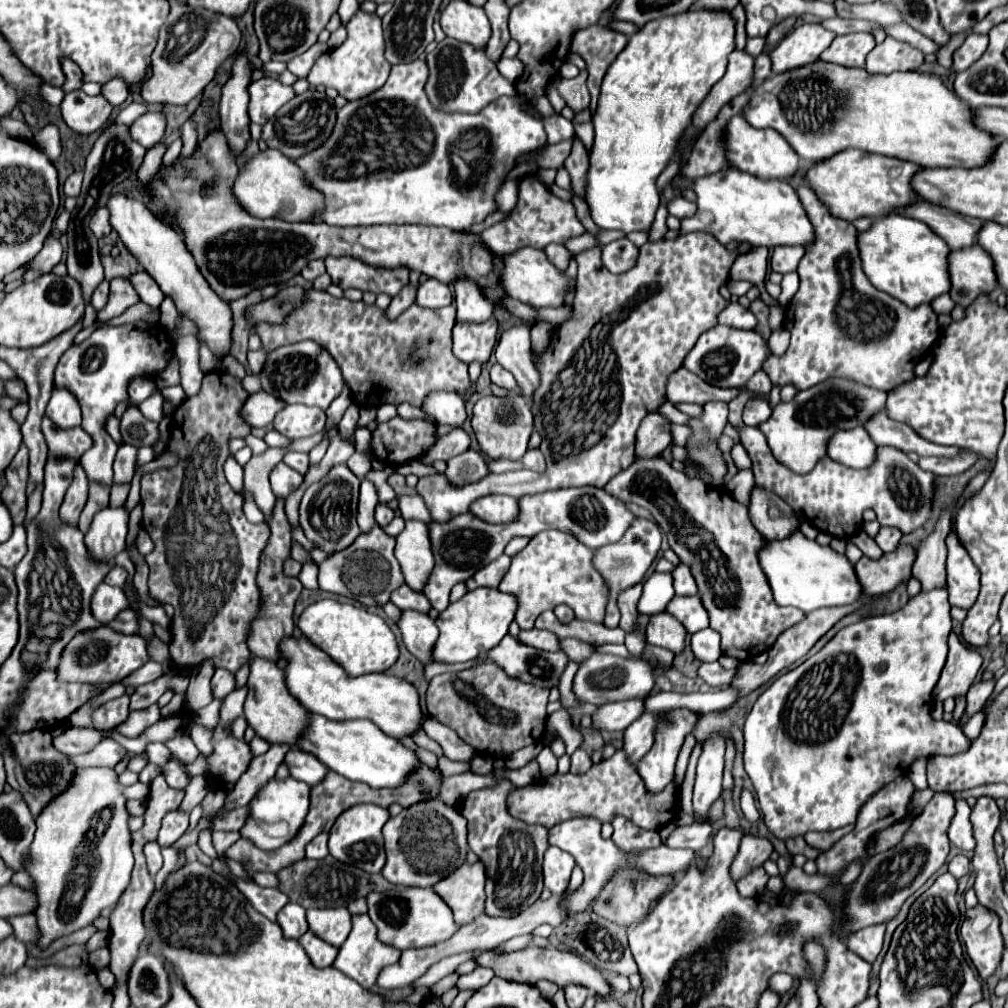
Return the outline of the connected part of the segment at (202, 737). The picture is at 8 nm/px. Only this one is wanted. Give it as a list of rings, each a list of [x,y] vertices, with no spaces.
[[[194,726],[190,732],[192,742],[196,744],[196,748],[200,750],[202,756],[210,758],[214,754],[214,744],[212,744],[212,732],[204,730],[204,726]]]

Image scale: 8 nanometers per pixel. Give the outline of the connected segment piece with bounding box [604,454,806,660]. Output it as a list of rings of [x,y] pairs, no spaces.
[[[662,454],[638,458],[604,488],[612,496],[652,512],[654,520],[666,532],[670,548],[682,564],[690,566],[698,584],[698,596],[708,610],[710,626],[722,636],[722,652],[726,656],[752,660],[766,652],[784,630],[806,618],[802,610],[782,608],[774,602],[768,578],[758,560],[766,538],[752,524],[748,508],[738,504],[726,488],[712,488],[684,476]]]

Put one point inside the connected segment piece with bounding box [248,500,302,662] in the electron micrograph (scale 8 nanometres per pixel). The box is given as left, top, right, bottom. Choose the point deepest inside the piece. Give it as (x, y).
(278, 593)

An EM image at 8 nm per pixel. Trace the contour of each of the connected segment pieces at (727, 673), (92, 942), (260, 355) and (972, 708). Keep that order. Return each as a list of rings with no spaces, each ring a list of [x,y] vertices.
[[[710,662],[710,664],[700,666],[698,674],[700,674],[700,678],[702,678],[704,682],[708,682],[710,686],[728,686],[728,684],[732,684],[734,676],[738,676],[738,668],[726,670],[726,668],[722,668],[718,662]]]
[[[96,932],[88,942],[86,942],[86,946],[88,946],[88,950],[92,952],[92,950],[96,950],[96,948],[104,948],[106,944],[108,944],[108,932]]]
[[[262,350],[248,352],[248,364],[250,364],[252,374],[260,374],[262,368],[264,368],[264,364],[266,364],[266,354]]]
[[[990,680],[990,682],[978,682],[978,684],[974,684],[974,686],[968,690],[968,694],[966,694],[966,710],[964,710],[962,718],[958,720],[958,726],[960,726],[960,728],[962,728],[976,712],[980,712],[980,710],[984,708],[984,704],[986,704],[992,688],[994,688],[994,680]]]

